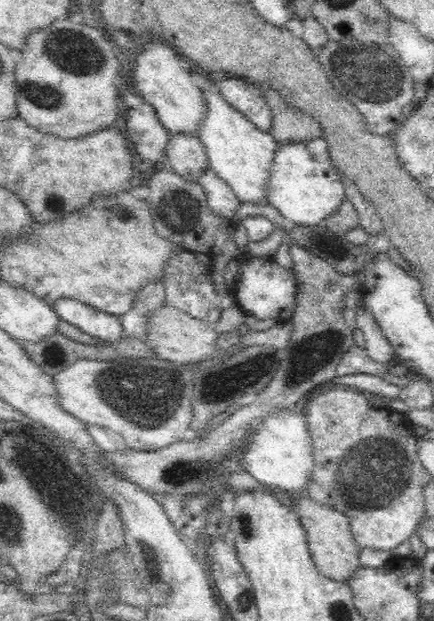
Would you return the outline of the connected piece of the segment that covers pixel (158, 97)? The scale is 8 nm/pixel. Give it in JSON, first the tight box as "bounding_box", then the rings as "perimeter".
{"bounding_box":[134,44,206,138],"perimeter":[[[146,44],[144,50],[138,48],[138,62],[134,68],[134,84],[140,92],[140,96],[144,96],[142,100],[146,104],[150,104],[160,122],[168,128],[168,132],[172,134],[190,134],[198,138],[198,126],[206,116],[206,100],[204,100],[204,92],[192,82],[192,76],[186,68],[180,66],[180,60],[176,58],[176,54],[162,46],[162,44]]]}

